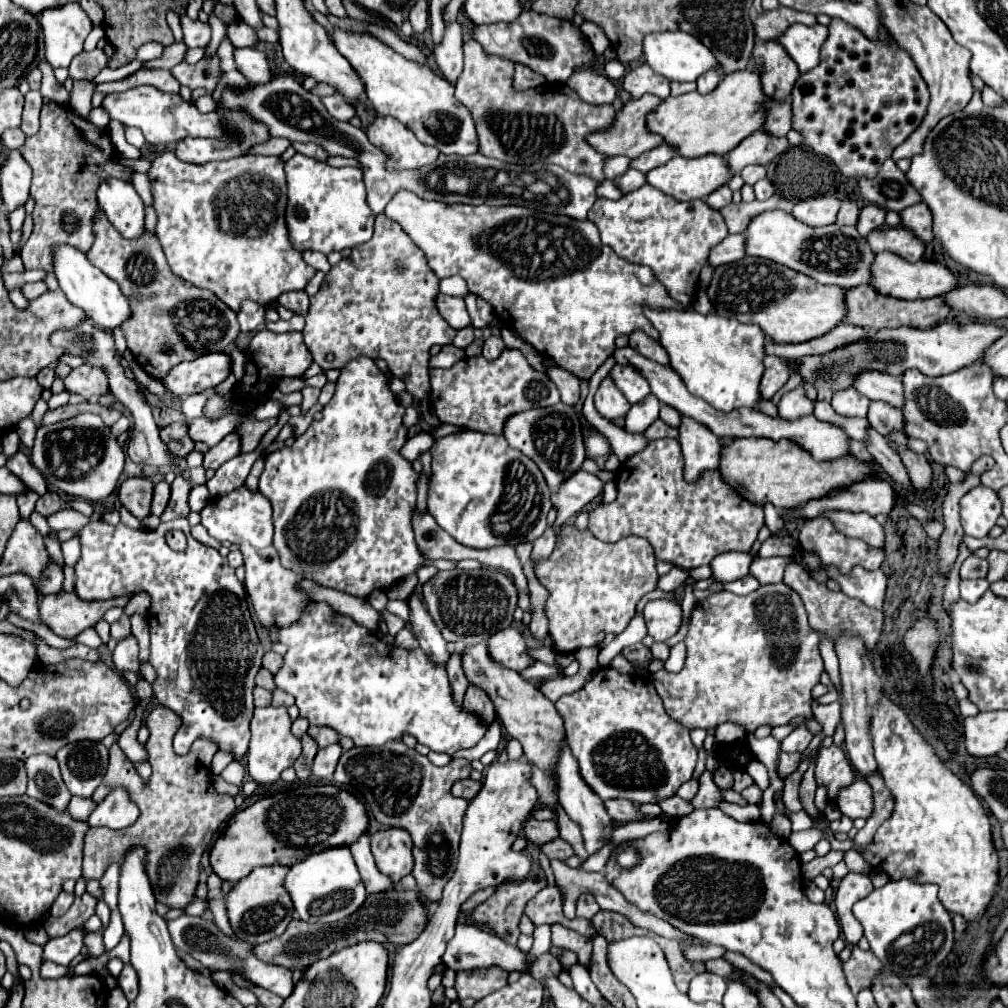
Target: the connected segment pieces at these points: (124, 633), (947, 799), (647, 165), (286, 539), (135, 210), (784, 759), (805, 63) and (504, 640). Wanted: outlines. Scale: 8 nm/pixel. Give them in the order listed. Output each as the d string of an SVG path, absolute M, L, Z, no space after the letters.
M124 614L118 622L112 624L112 638L116 642L120 642L122 638L128 638L132 632L130 632L130 618Z
M880 694L870 722L870 736L874 746L874 758L884 778L886 788L894 798L892 816L878 828L874 842L862 850L862 856L872 868L884 870L892 880L910 878L920 884L938 884L938 898L948 912L958 912L966 920L974 920L984 914L996 882L998 882L998 856L992 844L990 822L982 802L934 752L924 736L914 728L910 718L898 708L886 694Z
M662 144L658 148L654 148L650 152L644 152L642 156L634 158L632 164L630 164L630 168L636 168L636 170L640 170L640 172L646 174L648 170L654 170L658 166L664 166L674 156L676 156L674 150L670 150L670 146L666 146L666 144Z
M354 358L354 362L348 362L342 370L340 370L340 378L336 382L336 394L332 396L330 404L324 406L324 416L318 422L312 422L310 428L292 444L286 446L282 450L270 452L264 464L264 472L260 476L260 494L266 496L272 504L274 510L274 548L280 554L280 562L284 568L300 574L302 578L314 580L322 586L328 588L336 588L340 592L358 596L358 598L368 598L374 590L382 590L388 592L398 580L410 576L418 566L437 566L438 570L452 570L456 568L457 562L448 560L428 560L416 548L414 542L414 532L412 532L412 524L410 524L410 512L416 504L416 478L418 474L412 470L412 464L408 460L404 460L400 456L400 448L406 442L406 428L402 426L402 416L404 416L404 406L400 404L400 400L392 394L392 390L388 388L388 378L384 372L378 370L378 366L374 364L374 360L370 358Z
M106 178L96 190L106 218L124 238L138 238L144 232L144 202L130 182Z
M780 752L780 766L778 766L780 776L784 778L790 772L794 772L798 768L798 762L800 762L800 754L784 754L784 752Z
M794 24L790 26L790 30L786 30L786 34L782 34L782 38L778 38L778 42L786 48L786 52L792 56L792 60L798 64L800 72L804 74L820 62L818 52L826 36L828 36L828 28L822 24L814 24L814 26Z
M514 626L494 634L488 640L488 650L494 660L498 660L502 666L512 668L516 672L528 668L532 662L530 656L526 654L526 642Z

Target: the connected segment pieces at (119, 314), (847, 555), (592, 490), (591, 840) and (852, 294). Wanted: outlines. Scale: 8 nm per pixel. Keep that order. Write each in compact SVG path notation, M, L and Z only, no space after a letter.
M58 244L58 246L52 246L52 256L54 256L54 274L60 284L60 290L66 294L68 302L72 302L74 306L80 306L96 326L104 330L112 330L130 316L128 300L120 292L118 284L112 278L108 278L102 270L92 266L84 252L80 252L70 244Z
M822 516L806 520L798 542L802 550L816 550L824 564L836 564L844 574L856 564L866 570L878 570L884 560L884 550L870 548L862 540L836 532L834 526Z
M578 470L578 474L572 474L562 482L562 490L556 490L550 494L552 508L556 510L556 526L562 526L580 512L588 502L600 498L602 494L602 480L594 474L588 474L584 470Z
M562 742L562 746L560 746L560 760L558 760L556 768L558 768L558 784L560 784L560 792L558 792L560 804L566 810L566 814L570 816L570 820L580 826L584 848L588 850L588 854L594 854L608 840L608 836L612 832L610 824L614 820L606 814L602 800L598 796L594 796L594 790L590 790L590 786L586 786L586 782L582 782L582 778L578 778L578 762L574 762L568 742Z
M864 284L864 286L856 286L850 288L846 292L846 306L848 306L848 314L844 318L844 322L860 326L860 328L870 328L870 330L882 330L882 328L900 328L900 326L908 326L908 328L932 328L940 322L944 322L948 318L950 306L946 306L946 300L942 296L938 298L928 298L928 300L900 300L900 298L890 298L888 294L878 294L878 290L874 290L874 286Z

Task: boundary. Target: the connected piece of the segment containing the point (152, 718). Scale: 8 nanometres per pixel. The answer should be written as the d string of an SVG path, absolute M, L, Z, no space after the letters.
M156 706L150 716L148 716L148 730L150 730L150 738L146 742L146 750L150 754L150 764L152 764L152 776L148 784L142 784L138 776L134 776L134 764L128 760L124 752L120 750L118 744L114 744L109 749L108 774L102 780L102 786L92 794L94 802L102 802L106 798L106 794L110 794L114 788L122 786L126 788L128 796L132 802L136 802L140 806L140 818L130 826L130 828L122 828L122 830L110 830L110 828L90 828L86 832L84 838L84 864L82 864L82 876L84 878L94 878L98 880L106 866L110 862L122 862L124 852L130 846L144 846L148 850L146 856L146 872L150 876L152 888L154 888L154 896L158 902L168 904L170 908L186 908L186 904L192 900L194 892L196 892L196 884L198 884L198 864L202 858L202 852L208 848L208 844L212 842L212 838L218 834L220 826L236 812L234 806L234 798L232 796L224 796L224 794L216 794L212 780L208 778L210 774L210 762L212 756L216 754L216 744L210 742L206 738L198 738L192 744L190 752L180 756L172 750L172 738L176 734L176 730L180 728L180 716L174 714L172 710L164 708L164 706Z

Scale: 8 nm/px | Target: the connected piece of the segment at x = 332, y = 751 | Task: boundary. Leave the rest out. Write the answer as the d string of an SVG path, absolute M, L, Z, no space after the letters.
M332 744L332 746L326 746L326 748L318 750L318 754L312 762L312 776L316 776L316 778L332 776L340 754L342 754L342 748L338 744Z

